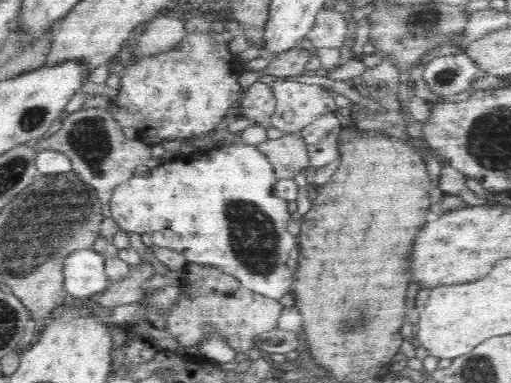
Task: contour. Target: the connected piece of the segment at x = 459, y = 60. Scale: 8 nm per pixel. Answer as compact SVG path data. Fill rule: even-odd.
M461 52L455 55L431 58L425 65L422 77L429 91L436 96L451 96L465 92L470 82L478 79L483 70Z

